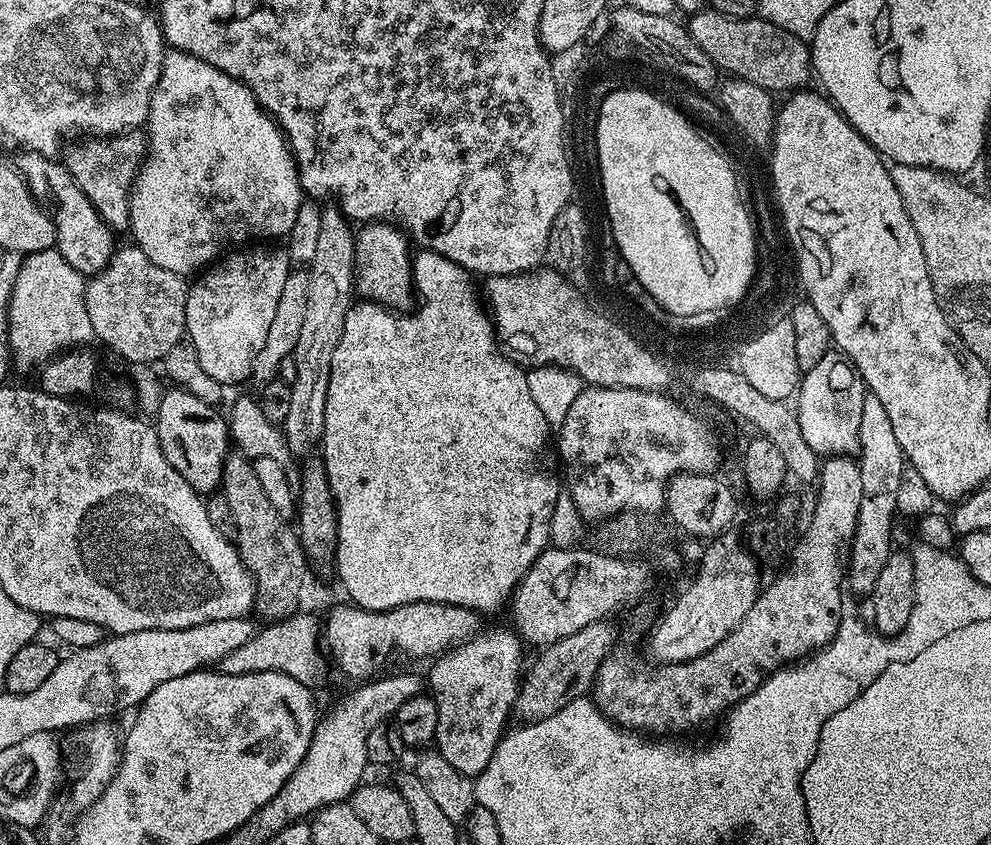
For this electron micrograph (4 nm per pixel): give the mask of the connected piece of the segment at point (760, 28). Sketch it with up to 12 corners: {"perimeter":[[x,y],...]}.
{"perimeter":[[705,6],[690,38],[729,77],[773,94],[813,79],[811,47],[769,20]]}

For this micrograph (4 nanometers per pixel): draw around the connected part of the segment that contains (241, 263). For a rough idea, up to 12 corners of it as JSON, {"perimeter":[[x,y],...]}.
{"perimeter":[[283,247],[233,251],[186,298],[186,336],[221,386],[252,375]]}

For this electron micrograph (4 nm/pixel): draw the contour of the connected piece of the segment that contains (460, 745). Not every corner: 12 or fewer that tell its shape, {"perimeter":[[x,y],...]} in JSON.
{"perimeter":[[496,628],[435,657],[435,751],[486,770],[525,649]]}

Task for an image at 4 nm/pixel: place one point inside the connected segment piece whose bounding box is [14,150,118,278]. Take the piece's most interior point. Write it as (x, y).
(82, 238)

